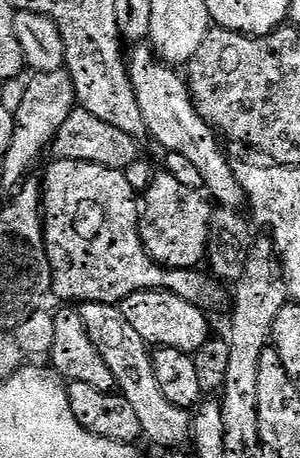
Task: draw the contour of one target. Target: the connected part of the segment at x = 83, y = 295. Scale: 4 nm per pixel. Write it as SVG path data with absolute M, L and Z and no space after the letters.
M53 160L45 170L45 182L43 181L43 221L45 247L53 273L52 293L58 294L65 301L62 303L98 302L117 306L127 300L127 296L144 290L166 290L183 296L183 300L206 312L217 310L224 302L226 305L230 301L231 294L226 283L220 278L214 278L212 273L201 268L170 270L167 266L160 266L145 251L139 221L139 194L131 188L131 184L127 184L123 170L103 168L103 164L91 164L83 160Z

